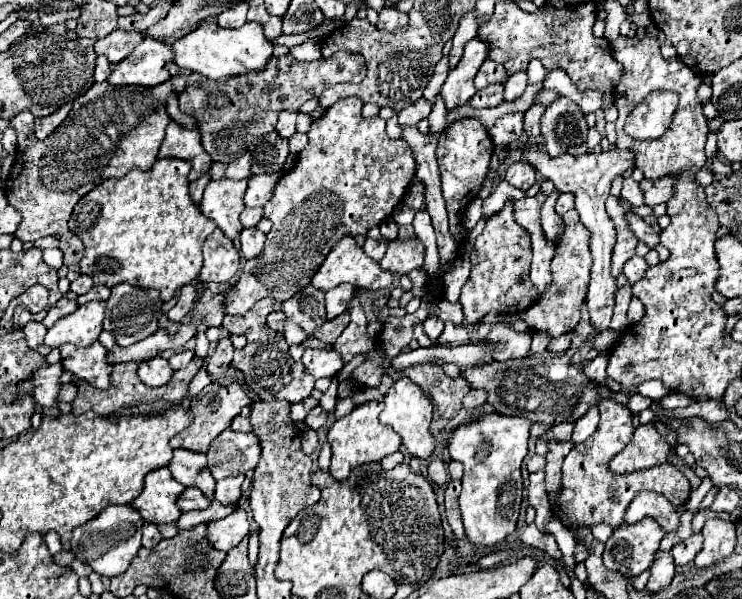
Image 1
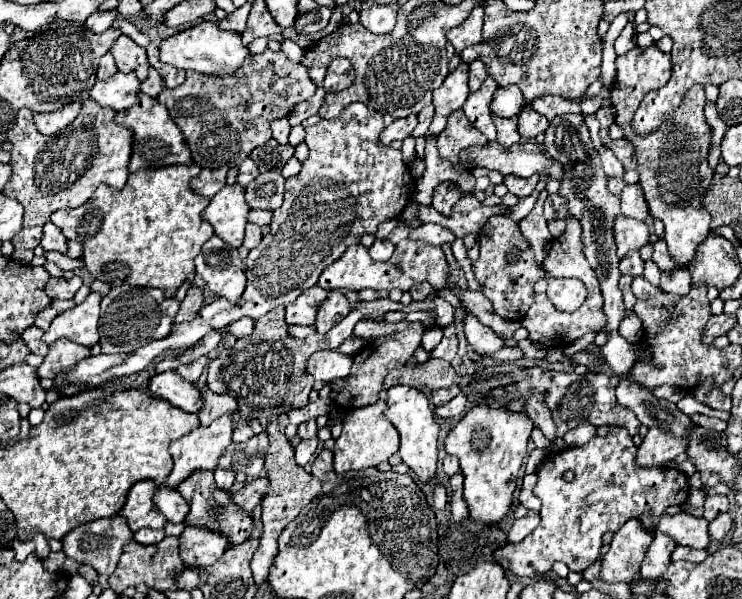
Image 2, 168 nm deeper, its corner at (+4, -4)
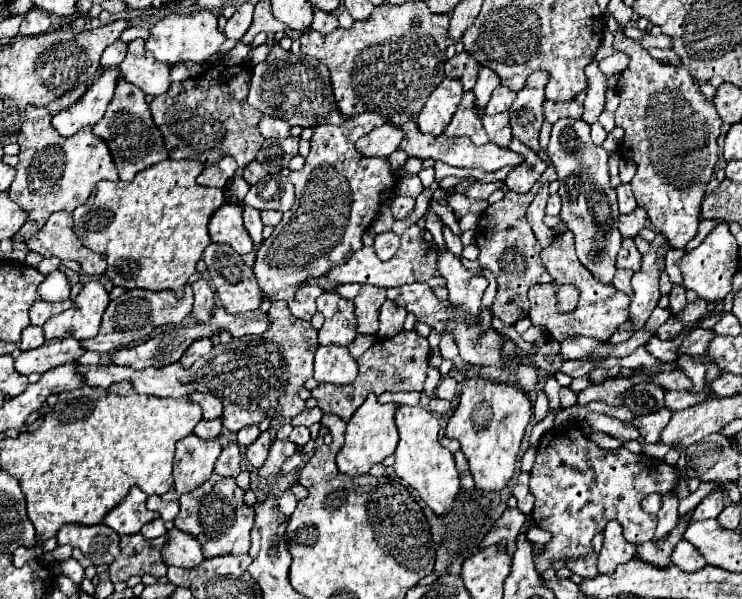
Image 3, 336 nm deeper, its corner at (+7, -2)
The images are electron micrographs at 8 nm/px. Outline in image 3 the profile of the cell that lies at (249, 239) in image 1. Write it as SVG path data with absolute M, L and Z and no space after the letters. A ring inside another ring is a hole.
M244 206L244 226L246 226L252 242L258 246L262 242L262 228L264 228L264 224L260 220L260 210Z

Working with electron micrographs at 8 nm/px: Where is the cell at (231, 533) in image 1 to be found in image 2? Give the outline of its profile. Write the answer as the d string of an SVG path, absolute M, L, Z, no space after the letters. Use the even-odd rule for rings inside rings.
M187 526L179 536L179 554L187 568L211 566L223 556L225 536L215 536L215 532L205 532L205 528Z

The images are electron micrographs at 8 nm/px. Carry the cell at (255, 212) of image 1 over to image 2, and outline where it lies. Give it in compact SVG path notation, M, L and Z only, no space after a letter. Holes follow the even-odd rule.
M251 210L251 212L249 212L249 216L247 216L247 220L249 220L249 222L259 224L259 226L269 224L269 222L271 222L271 218L273 218L273 212L269 212L269 210Z

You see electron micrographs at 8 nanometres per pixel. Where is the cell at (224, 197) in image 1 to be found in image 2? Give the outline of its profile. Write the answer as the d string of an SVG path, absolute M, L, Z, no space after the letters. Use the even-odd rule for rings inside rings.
M227 184L221 192L217 192L217 196L211 198L209 206L203 212L203 220L207 220L213 226L215 234L233 248L243 244L247 214L251 210L245 204L243 190L245 188L239 184Z

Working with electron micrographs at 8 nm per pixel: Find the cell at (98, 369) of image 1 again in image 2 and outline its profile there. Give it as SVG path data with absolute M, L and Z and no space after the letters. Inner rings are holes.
M69 338L55 340L49 346L49 354L43 358L43 364L37 368L39 378L53 378L57 372L67 372L79 360L89 356L89 348L81 346Z

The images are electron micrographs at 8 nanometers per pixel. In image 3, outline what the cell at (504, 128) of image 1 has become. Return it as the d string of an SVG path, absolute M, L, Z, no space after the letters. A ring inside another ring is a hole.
M508 112L494 114L494 116L484 116L482 124L484 124L484 130L486 130L492 144L508 146L512 142L512 128L510 128Z

